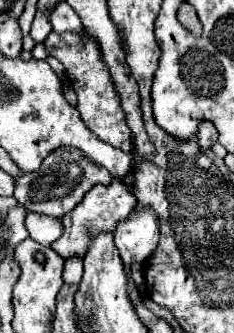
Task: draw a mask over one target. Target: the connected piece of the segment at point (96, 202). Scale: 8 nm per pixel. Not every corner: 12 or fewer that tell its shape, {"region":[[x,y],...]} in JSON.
{"region":[[121,179],[97,185],[69,215],[51,245],[83,259],[89,243],[137,205]]}

